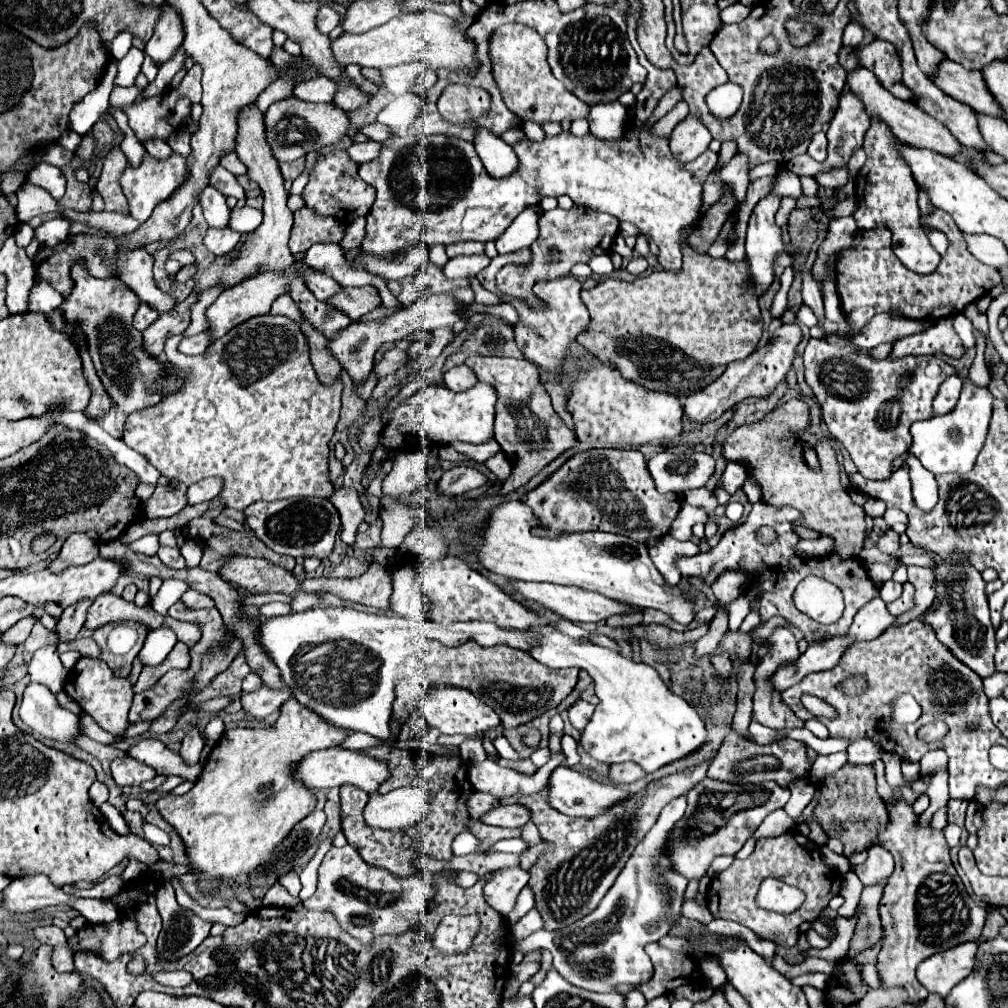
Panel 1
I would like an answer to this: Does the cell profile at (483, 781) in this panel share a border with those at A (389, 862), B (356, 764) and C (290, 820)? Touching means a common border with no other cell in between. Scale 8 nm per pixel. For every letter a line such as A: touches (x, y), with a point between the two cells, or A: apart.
A: touches (467, 777)
B: apart
C: apart

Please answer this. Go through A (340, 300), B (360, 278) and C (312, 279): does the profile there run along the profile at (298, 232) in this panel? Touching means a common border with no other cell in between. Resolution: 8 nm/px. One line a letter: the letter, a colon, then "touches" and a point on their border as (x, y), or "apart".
A: apart
B: touches (321, 242)
C: apart

